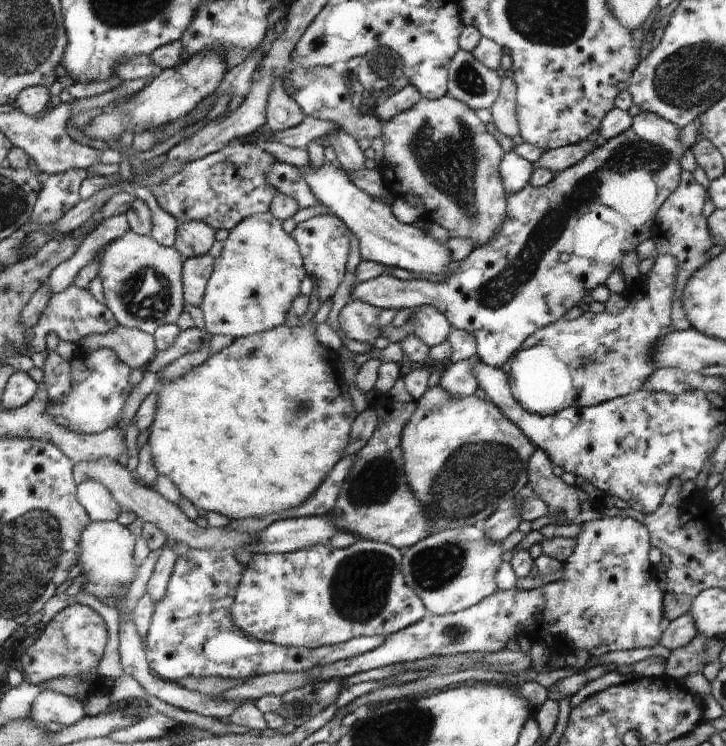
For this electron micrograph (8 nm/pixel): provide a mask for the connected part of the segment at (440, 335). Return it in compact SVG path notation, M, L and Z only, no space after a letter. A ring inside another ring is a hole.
M432 306L416 308L409 317L414 325L414 335L420 337L428 348L442 344L452 332L451 321Z

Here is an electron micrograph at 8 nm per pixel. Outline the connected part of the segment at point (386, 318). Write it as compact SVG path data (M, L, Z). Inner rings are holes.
M350 299L338 315L340 330L351 340L372 344L380 328L386 326L397 311L398 309L382 310L362 300Z

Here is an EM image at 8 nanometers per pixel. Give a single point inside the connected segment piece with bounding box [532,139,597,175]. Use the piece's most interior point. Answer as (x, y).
(556, 160)

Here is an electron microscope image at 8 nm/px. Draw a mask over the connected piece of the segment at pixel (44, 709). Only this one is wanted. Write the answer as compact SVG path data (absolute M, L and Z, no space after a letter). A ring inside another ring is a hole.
M48 688L38 697L29 716L35 718L35 721L42 726L50 722L59 722L66 727L74 726L80 720L84 720L88 712L81 699Z

